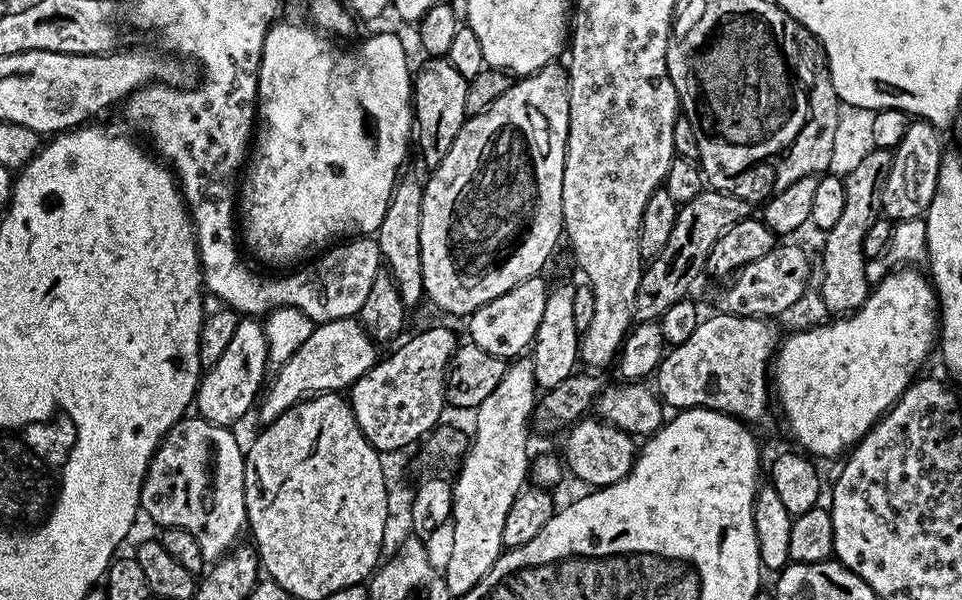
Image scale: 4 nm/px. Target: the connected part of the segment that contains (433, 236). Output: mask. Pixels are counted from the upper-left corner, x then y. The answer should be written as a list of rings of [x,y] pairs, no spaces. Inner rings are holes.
[[[553,62],[547,68],[542,68],[538,72],[532,73],[517,79],[494,102],[477,116],[468,116],[461,130],[458,132],[454,144],[446,153],[446,158],[441,164],[431,169],[429,180],[424,184],[424,197],[422,198],[422,282],[424,283],[425,297],[433,300],[444,312],[449,312],[452,316],[467,318],[476,312],[486,302],[506,294],[518,282],[522,282],[531,276],[539,276],[545,270],[544,263],[552,256],[552,251],[556,248],[556,243],[562,240],[564,231],[564,215],[562,214],[562,170],[564,169],[564,159],[566,158],[566,146],[568,145],[568,123],[570,122],[570,94],[568,93],[568,74],[563,67],[559,68],[559,63]]]

